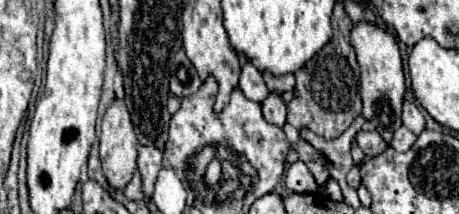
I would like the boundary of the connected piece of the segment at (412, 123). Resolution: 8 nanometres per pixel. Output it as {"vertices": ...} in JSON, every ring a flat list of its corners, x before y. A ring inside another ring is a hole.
{"vertices":[[405,103,403,105,403,125,407,129,411,129,415,135,419,135,425,129,425,119,423,113,413,105,413,103]]}

